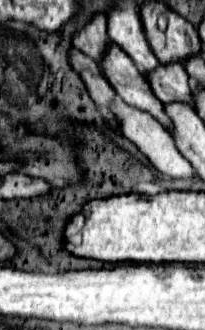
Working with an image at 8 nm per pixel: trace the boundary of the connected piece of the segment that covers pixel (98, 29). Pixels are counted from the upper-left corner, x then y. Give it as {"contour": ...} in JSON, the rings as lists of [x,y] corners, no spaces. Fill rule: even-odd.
{"contour":[[[96,16],[82,32],[74,36],[74,46],[90,56],[98,66],[104,62],[104,52],[110,50],[110,36],[108,36],[108,24],[104,16]]]}

